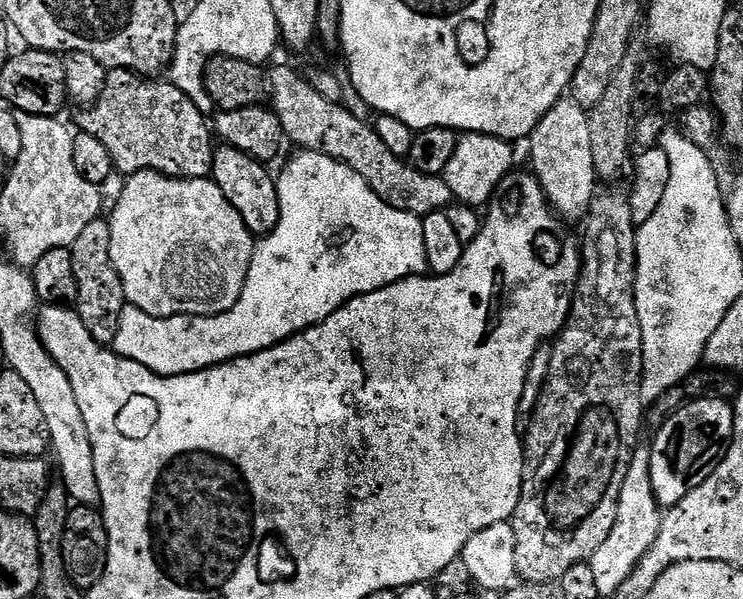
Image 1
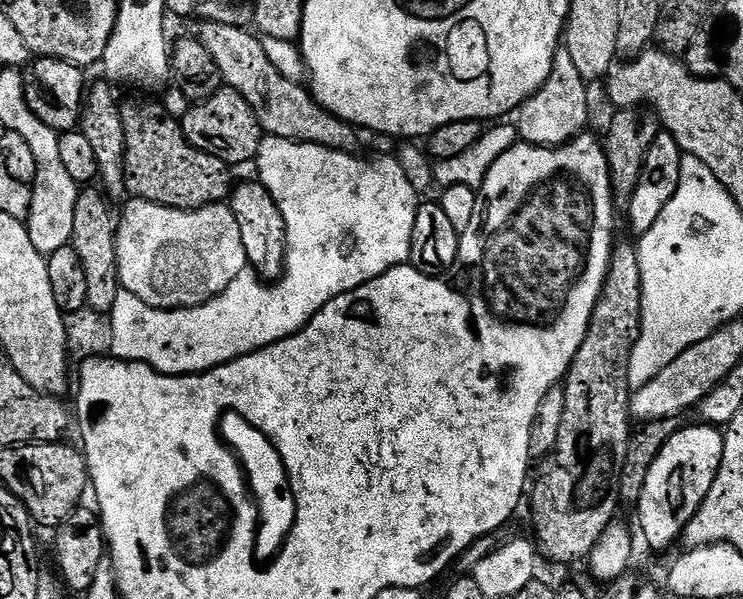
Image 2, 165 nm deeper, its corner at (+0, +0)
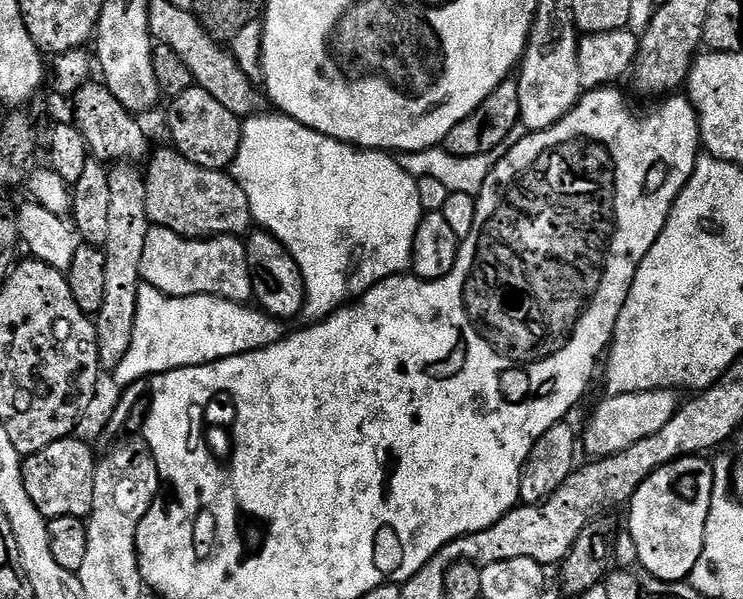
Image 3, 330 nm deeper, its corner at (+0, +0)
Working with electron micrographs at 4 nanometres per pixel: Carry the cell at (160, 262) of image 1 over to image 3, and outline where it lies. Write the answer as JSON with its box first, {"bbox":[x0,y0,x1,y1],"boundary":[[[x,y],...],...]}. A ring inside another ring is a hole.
{"bbox":[140,227,253,305],"boundary":[[[149,227],[146,244],[142,246],[140,278],[164,296],[207,296],[219,293],[224,284],[224,299],[242,305],[253,299],[252,275],[248,269],[244,240],[235,236],[187,240],[185,236],[174,234],[174,230]]]}

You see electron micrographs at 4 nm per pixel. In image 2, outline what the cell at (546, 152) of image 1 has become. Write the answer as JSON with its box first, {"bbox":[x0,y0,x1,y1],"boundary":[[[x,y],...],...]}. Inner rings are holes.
{"bbox":[518,48,589,148],"boundary":[[[567,48],[556,49],[556,61],[552,63],[550,78],[518,109],[518,136],[525,144],[541,148],[555,148],[576,139],[588,124],[589,85],[578,74],[574,62],[570,60]]]}

